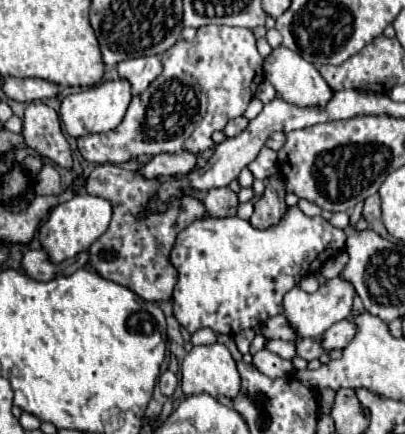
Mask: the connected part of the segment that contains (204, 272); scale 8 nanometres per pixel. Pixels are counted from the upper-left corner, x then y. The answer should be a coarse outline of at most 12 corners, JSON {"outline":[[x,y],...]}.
{"outline":[[288,207],[178,233],[174,317],[234,335],[282,313],[346,235]]}

